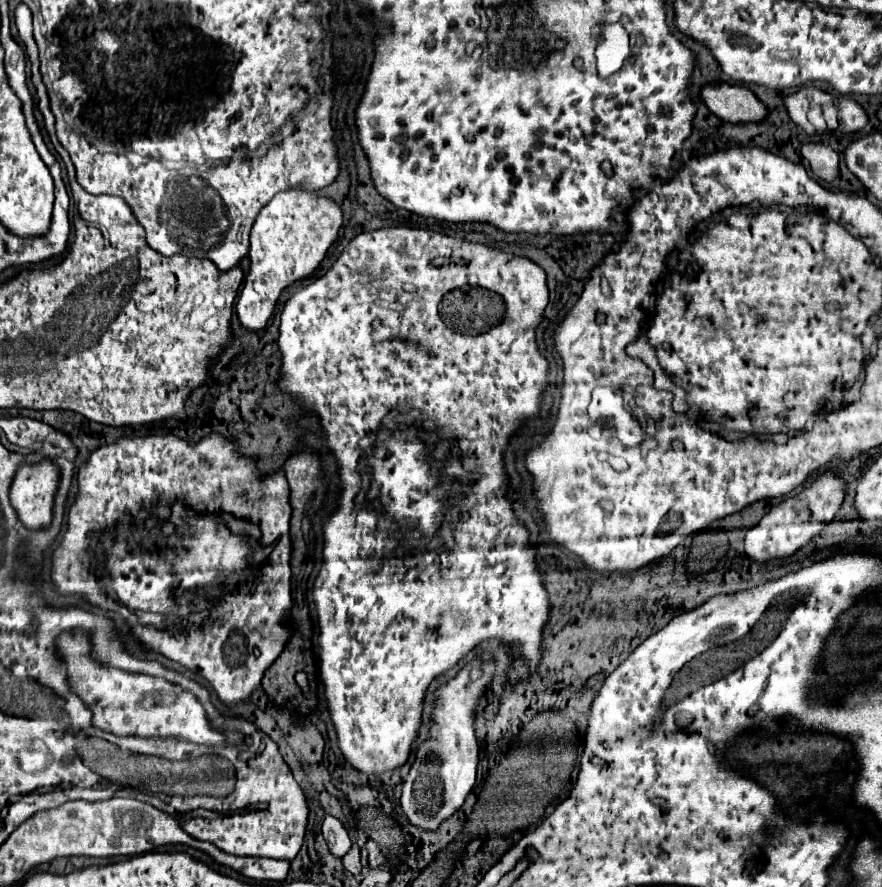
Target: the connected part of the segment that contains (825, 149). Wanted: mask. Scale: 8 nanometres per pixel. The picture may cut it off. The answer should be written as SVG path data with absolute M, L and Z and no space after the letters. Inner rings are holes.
M802 142L800 152L810 162L812 172L818 178L832 182L838 176L838 154L830 146L818 142Z

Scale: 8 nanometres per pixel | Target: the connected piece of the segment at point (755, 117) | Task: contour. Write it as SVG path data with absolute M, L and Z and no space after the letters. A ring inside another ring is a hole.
M706 84L700 96L708 110L724 122L758 122L766 116L766 106L744 86Z

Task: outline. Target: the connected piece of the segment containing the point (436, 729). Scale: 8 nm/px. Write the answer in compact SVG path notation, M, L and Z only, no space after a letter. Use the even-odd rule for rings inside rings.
M486 662L486 678L468 686L468 668L462 668L452 680L440 684L434 690L434 712L432 728L418 740L414 764L402 786L402 808L408 816L408 822L436 830L442 820L450 818L470 794L476 782L478 766L478 740L474 730L474 716L480 698L488 690L488 682L494 678L494 662Z

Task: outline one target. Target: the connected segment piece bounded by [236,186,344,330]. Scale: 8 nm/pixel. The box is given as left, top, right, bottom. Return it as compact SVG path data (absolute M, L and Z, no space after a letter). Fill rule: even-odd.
M302 186L278 192L270 204L260 210L250 234L250 270L236 304L236 314L244 328L260 330L266 326L280 292L320 266L328 248L338 240L342 222L344 216L338 202L320 196L316 190L304 190Z

